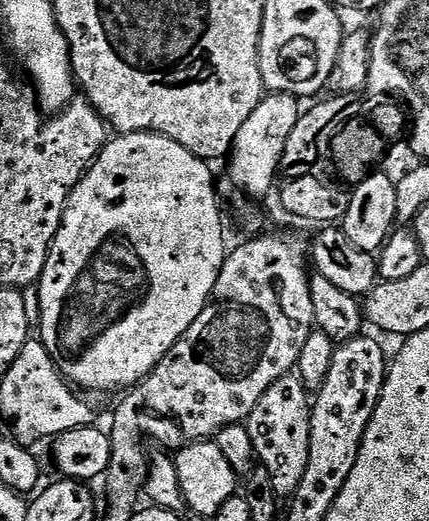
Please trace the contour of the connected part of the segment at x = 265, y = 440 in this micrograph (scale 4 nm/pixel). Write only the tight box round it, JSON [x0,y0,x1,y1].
[245,373,312,495]

